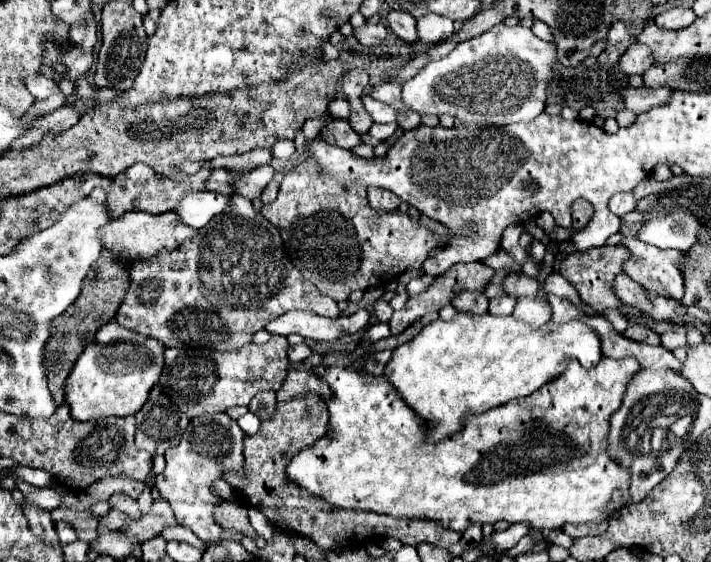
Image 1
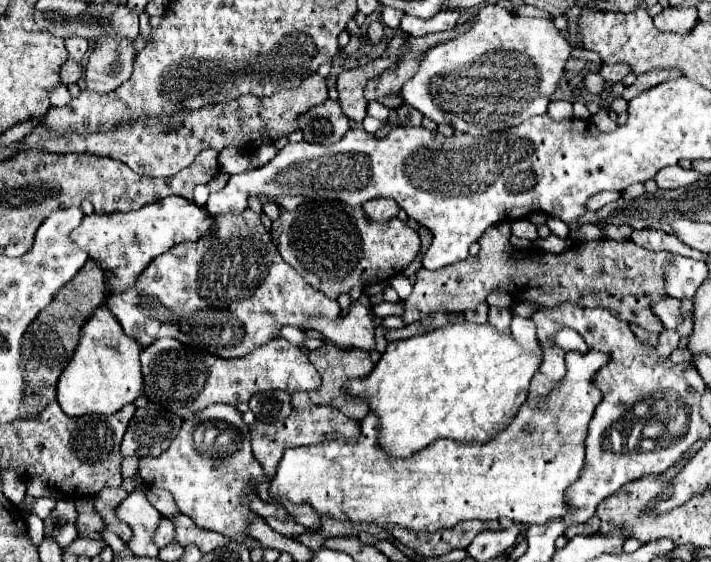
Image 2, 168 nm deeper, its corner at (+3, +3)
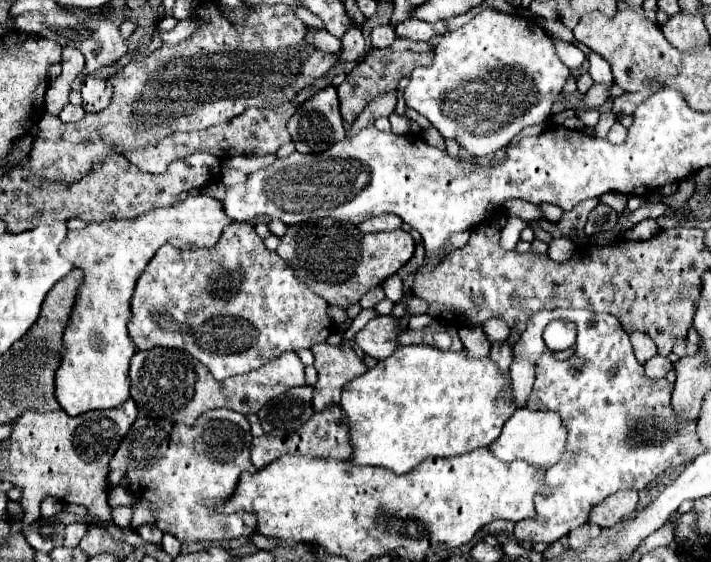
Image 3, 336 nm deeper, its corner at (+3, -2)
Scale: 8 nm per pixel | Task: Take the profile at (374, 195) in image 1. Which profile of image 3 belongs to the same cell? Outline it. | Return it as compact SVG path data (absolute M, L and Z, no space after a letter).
M380 214L380 216L374 216L374 218L368 218L364 220L362 224L358 224L358 228L362 232L384 232L384 230L396 230L402 226L402 218L396 216L396 214Z

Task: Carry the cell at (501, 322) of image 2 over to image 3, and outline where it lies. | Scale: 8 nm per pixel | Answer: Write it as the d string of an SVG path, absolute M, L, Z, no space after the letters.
M496 342L496 344L492 344L490 358L492 358L492 362L500 368L502 374L510 372L510 364L512 364L512 346L506 344L506 342Z

